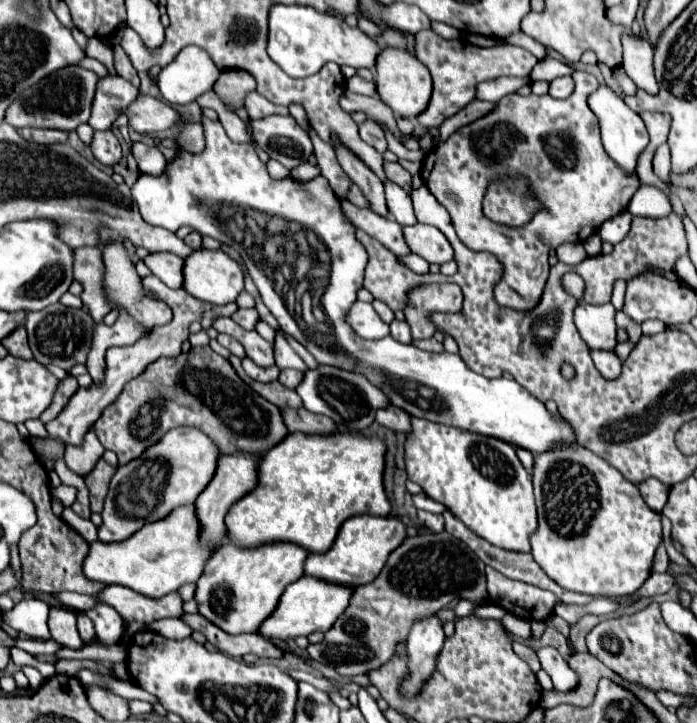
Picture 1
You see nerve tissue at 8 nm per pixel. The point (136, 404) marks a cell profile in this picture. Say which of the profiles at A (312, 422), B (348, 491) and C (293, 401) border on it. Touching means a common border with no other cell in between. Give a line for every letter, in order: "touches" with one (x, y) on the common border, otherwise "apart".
A: touches (283, 420)
B: touches (276, 445)
C: touches (249, 386)

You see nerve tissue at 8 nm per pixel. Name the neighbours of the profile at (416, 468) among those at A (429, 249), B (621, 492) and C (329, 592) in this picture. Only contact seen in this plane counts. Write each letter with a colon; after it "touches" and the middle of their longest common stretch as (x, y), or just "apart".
A: apart
B: touches (536, 512)
C: apart

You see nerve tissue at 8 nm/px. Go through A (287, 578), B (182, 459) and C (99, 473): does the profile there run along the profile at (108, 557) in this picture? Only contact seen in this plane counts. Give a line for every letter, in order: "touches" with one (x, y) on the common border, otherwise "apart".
A: touches (205, 564)
B: touches (145, 523)
C: apart

